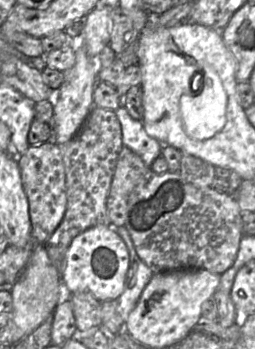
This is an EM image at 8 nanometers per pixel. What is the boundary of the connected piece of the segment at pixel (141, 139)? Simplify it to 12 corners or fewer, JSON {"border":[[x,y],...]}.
{"border":[[124,105],[115,113],[124,146],[150,168],[163,145],[146,132]]}

